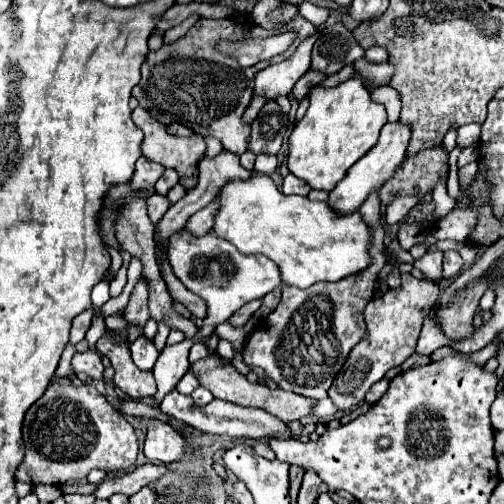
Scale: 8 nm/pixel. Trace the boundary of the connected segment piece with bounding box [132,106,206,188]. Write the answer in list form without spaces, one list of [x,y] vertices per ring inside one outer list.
[[[136,108],[132,112],[132,120],[134,124],[144,132],[144,142],[142,142],[142,152],[148,160],[162,164],[164,168],[172,168],[178,172],[180,176],[180,184],[186,188],[194,188],[196,186],[196,176],[198,176],[198,162],[204,158],[206,154],[206,142],[202,136],[190,136],[190,138],[180,138],[180,136],[172,136],[166,132],[166,126],[160,124],[158,120],[154,120],[144,108]]]

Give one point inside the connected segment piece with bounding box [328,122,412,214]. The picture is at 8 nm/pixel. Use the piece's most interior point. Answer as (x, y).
(373, 169)

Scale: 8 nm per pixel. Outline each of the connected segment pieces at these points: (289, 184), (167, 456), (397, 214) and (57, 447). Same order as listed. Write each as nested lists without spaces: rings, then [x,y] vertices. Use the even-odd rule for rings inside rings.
[[[288,174],[288,176],[284,178],[282,192],[284,192],[284,194],[298,194],[298,196],[308,196],[308,192],[310,192],[310,186],[308,186],[308,184],[304,184],[304,180],[296,178],[294,174]]]
[[[150,420],[146,424],[144,456],[152,464],[170,464],[184,454],[184,438],[170,424]]]
[[[416,196],[398,197],[386,207],[386,222],[388,224],[399,223],[408,212],[418,203]]]
[[[52,384],[36,404],[28,408],[22,434],[26,454],[16,470],[16,480],[28,484],[62,486],[84,480],[92,468],[104,468],[108,472],[128,470],[134,466],[138,454],[134,428],[92,384]]]

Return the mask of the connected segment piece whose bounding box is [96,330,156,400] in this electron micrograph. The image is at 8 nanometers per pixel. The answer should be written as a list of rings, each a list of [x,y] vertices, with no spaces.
[[[106,330],[104,336],[96,342],[100,354],[108,356],[114,368],[114,382],[116,386],[126,392],[130,398],[144,398],[156,394],[156,382],[152,370],[138,370],[130,356],[128,340],[118,344],[114,342],[114,332]]]

